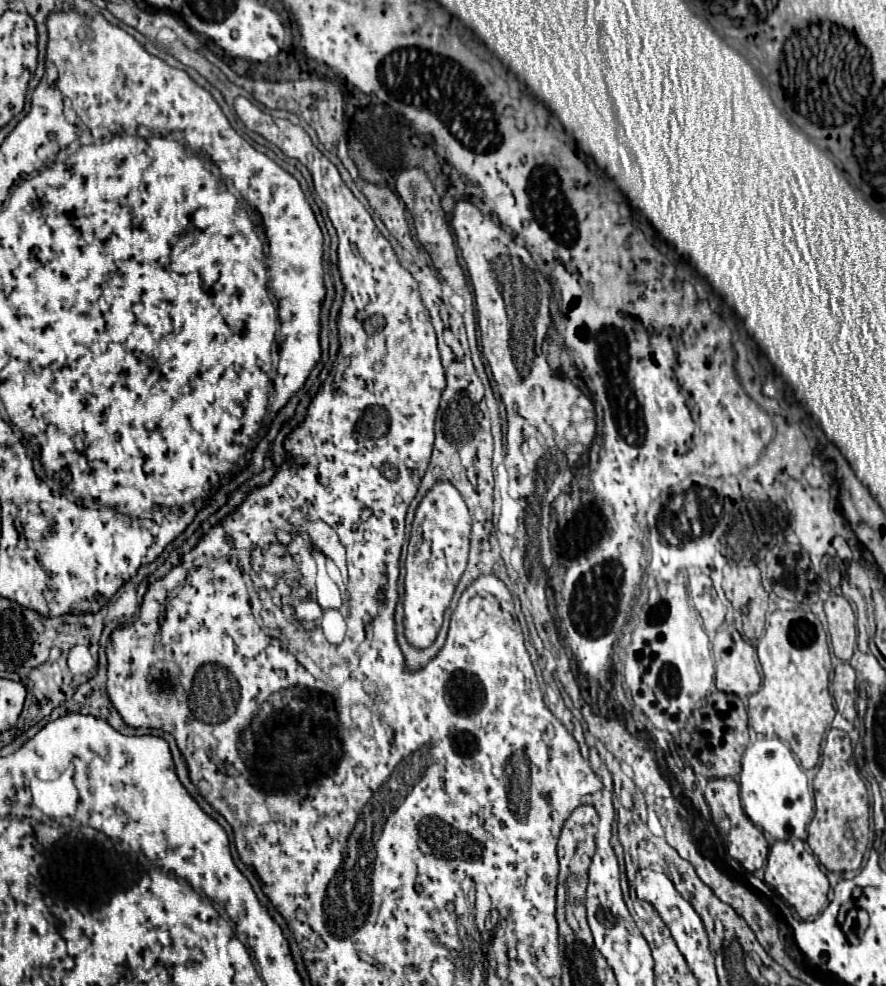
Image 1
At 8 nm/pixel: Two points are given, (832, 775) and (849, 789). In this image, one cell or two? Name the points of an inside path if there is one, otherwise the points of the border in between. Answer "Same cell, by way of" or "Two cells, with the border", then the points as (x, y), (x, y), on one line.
Same cell, by way of (846, 790)

